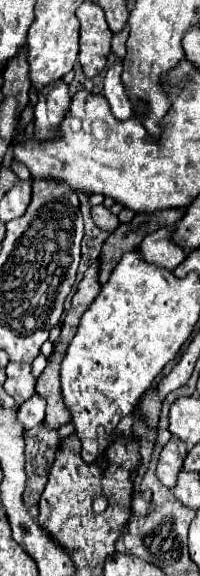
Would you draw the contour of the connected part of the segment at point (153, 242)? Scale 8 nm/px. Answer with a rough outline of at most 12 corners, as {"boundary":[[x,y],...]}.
{"boundary":[[172,227],[144,237],[140,253],[158,267],[174,269],[184,249],[172,241]]}

